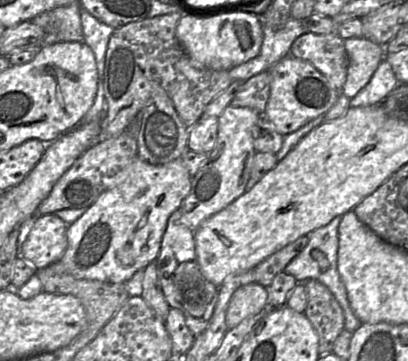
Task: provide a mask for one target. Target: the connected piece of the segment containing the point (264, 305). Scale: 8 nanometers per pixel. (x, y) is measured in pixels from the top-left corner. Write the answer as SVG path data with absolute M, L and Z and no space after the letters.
M258 283L240 286L229 301L226 325L228 329L232 329L245 318L264 314L267 309L269 309L267 288Z

